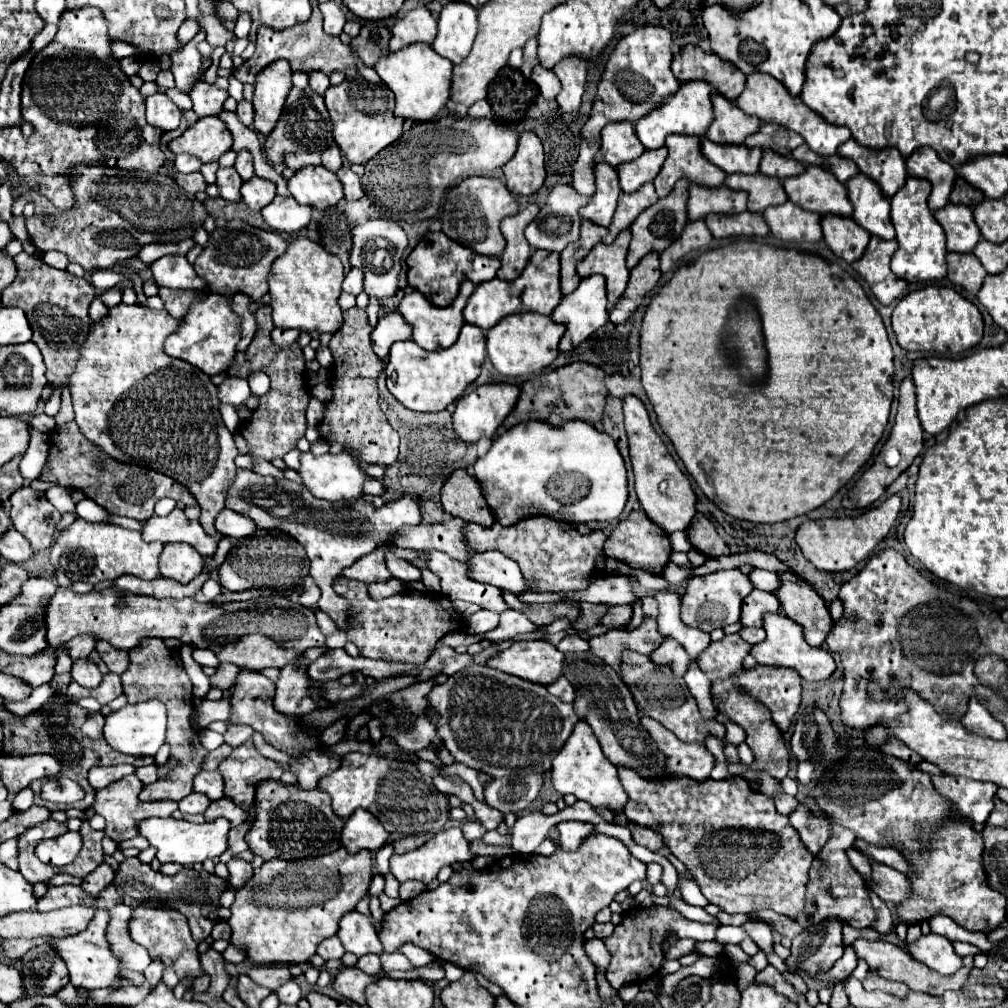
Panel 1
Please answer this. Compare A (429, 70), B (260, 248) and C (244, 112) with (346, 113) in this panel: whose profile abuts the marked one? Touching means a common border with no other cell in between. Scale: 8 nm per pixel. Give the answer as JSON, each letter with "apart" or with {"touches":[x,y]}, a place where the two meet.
{"A":{"touches":[394,100]},"B":"apart","C":"apart"}

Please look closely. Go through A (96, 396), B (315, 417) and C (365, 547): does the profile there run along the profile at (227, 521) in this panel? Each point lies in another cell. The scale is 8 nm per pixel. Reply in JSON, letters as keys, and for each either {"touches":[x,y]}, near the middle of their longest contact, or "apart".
{"A":{"touches":[215,525]},"B":"apart","C":{"touches":[244,515]}}

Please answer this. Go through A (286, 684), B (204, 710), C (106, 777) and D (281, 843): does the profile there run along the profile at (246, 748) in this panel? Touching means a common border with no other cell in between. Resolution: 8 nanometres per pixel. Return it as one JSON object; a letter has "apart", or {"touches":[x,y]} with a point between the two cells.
{"A":"apart","B":"apart","C":"apart","D":{"touches":[258,784]}}

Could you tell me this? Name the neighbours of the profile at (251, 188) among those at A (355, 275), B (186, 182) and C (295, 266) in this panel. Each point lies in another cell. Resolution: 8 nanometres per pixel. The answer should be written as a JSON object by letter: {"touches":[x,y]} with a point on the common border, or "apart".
{"A":"apart","B":"apart","C":"apart"}

